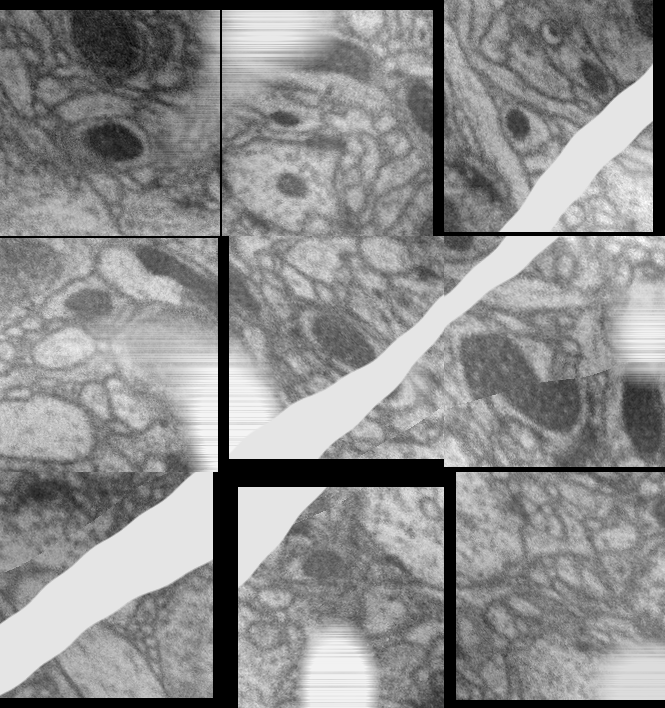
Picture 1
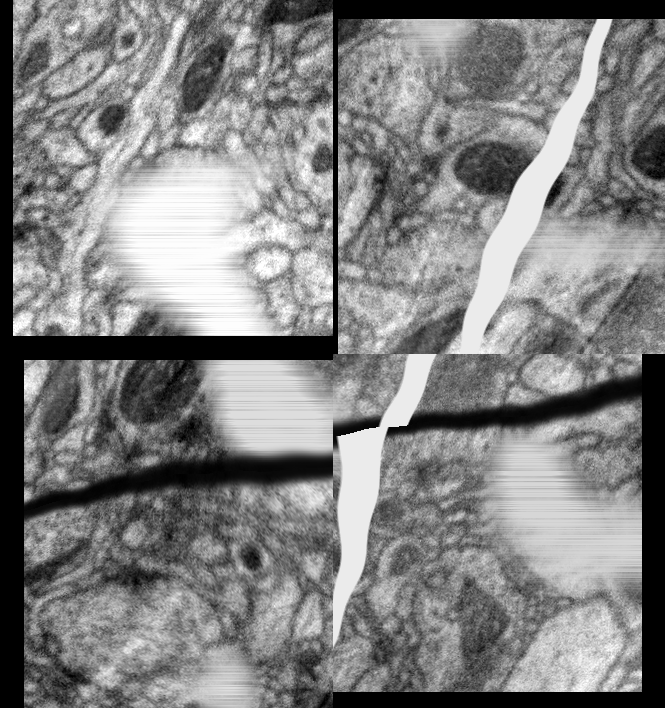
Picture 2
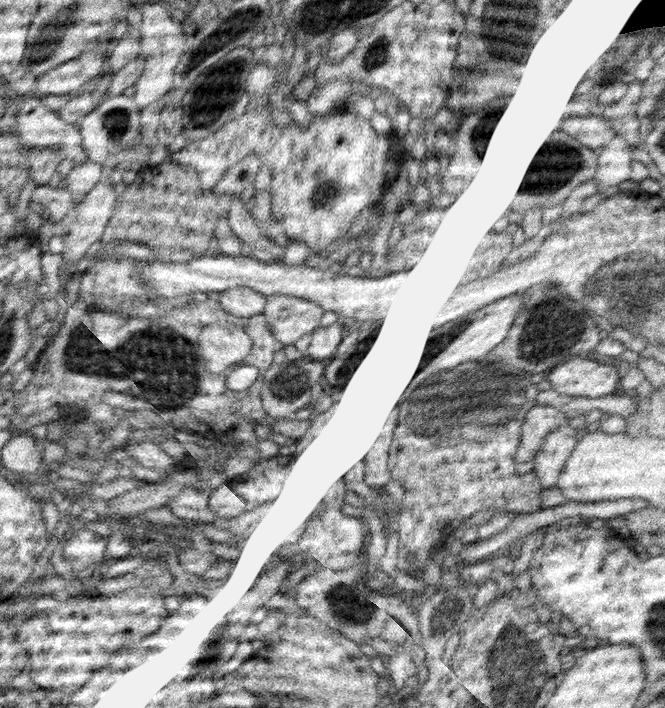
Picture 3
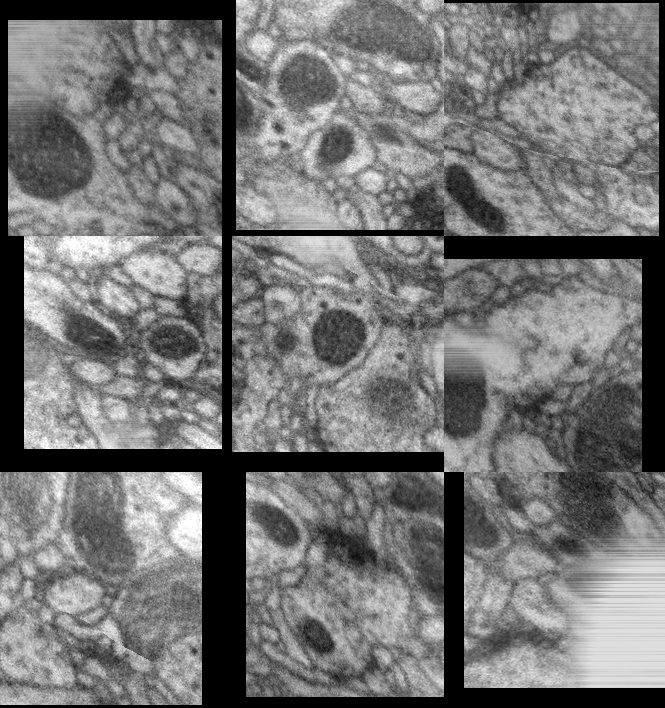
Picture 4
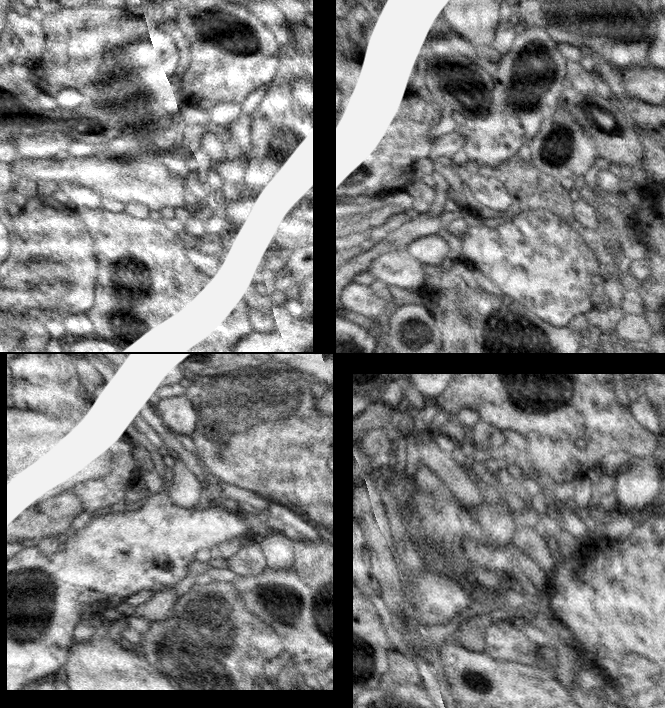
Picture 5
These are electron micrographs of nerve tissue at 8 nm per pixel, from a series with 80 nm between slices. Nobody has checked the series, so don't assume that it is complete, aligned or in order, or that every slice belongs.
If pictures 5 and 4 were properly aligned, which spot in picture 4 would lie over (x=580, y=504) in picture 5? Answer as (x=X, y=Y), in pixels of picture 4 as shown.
(x=519, y=35)

